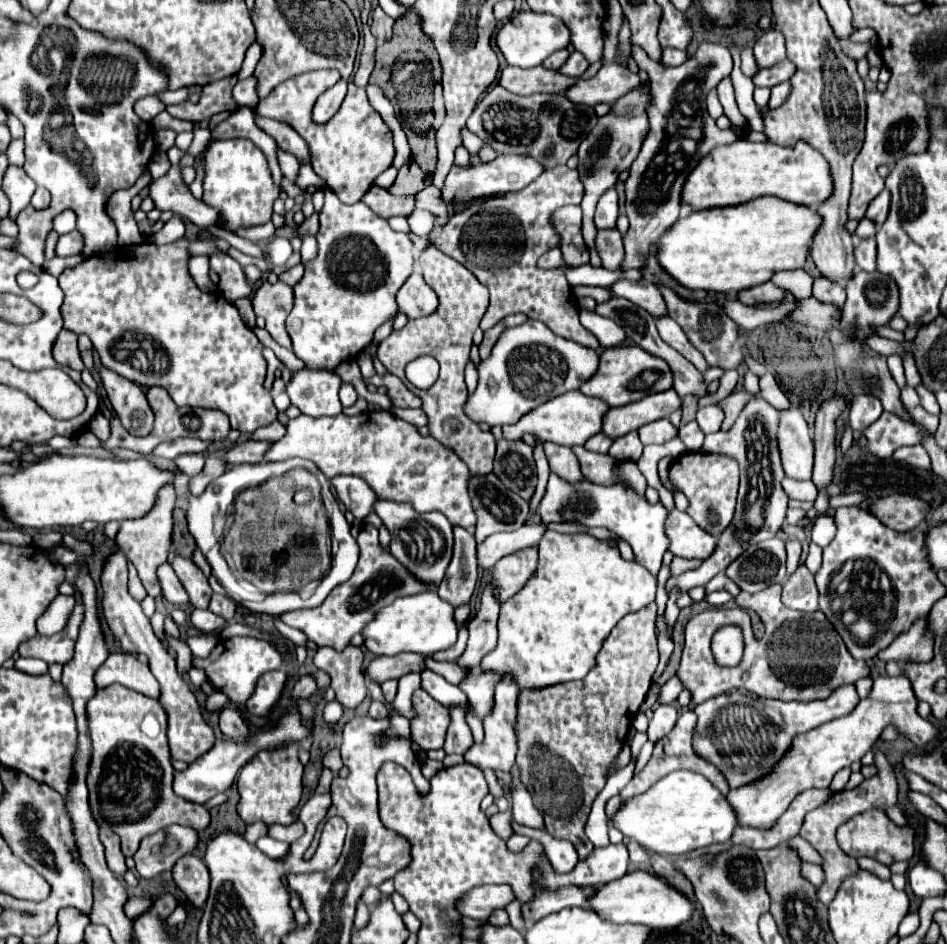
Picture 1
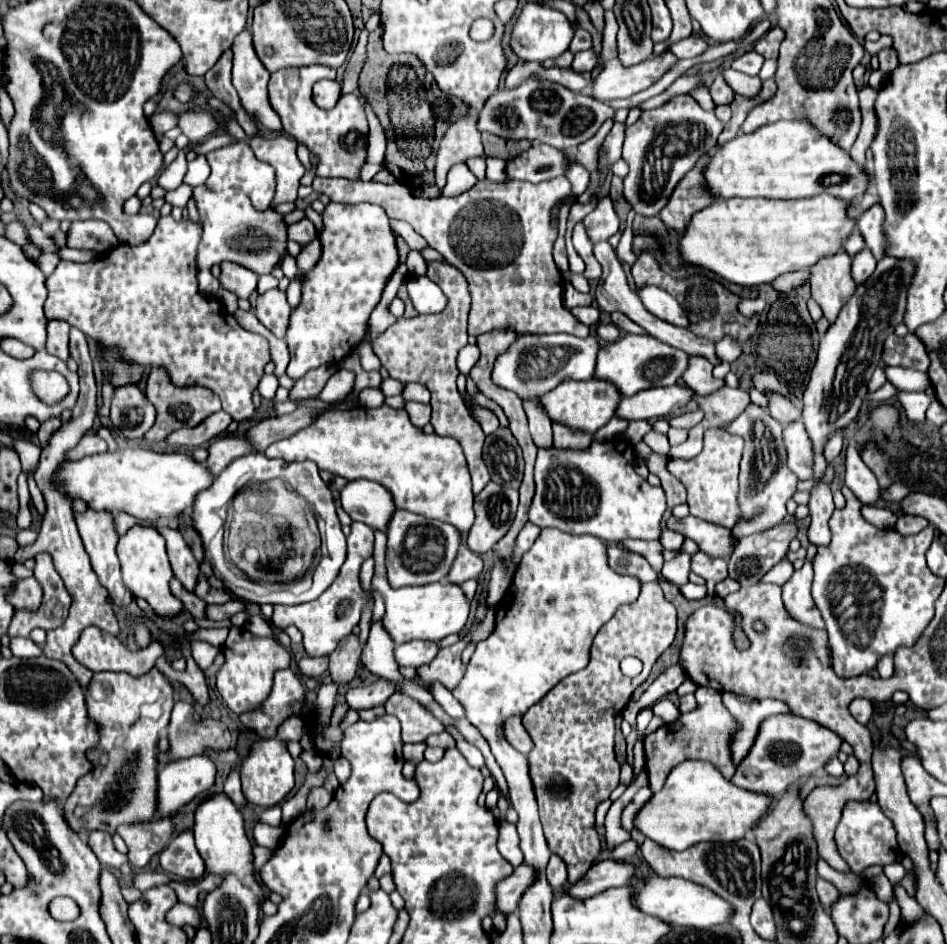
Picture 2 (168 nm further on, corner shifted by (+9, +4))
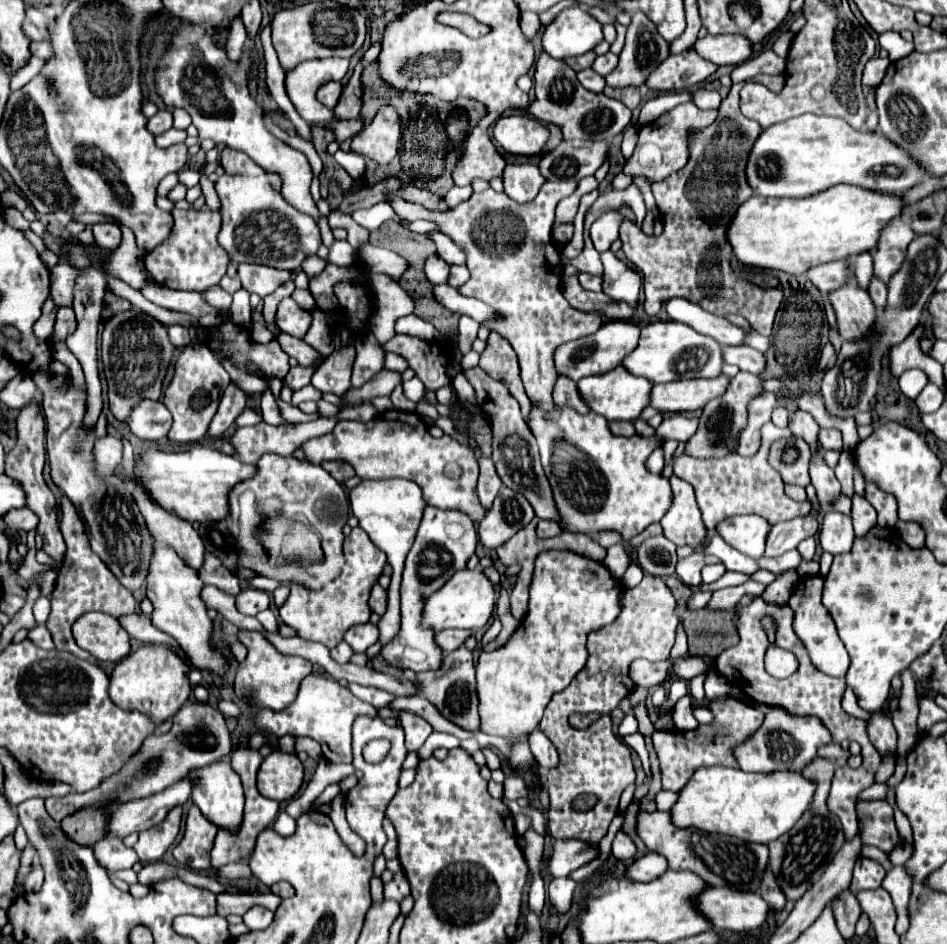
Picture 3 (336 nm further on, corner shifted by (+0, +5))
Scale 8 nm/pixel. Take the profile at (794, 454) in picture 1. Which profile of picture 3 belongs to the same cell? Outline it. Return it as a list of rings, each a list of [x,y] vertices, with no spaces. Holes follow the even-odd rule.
[[[821,444],[811,446],[811,464],[809,464],[809,474],[811,474],[811,484],[817,490],[817,498],[823,508],[829,508],[833,498],[841,492],[841,486],[833,474],[833,468],[829,468],[823,460],[823,448]]]

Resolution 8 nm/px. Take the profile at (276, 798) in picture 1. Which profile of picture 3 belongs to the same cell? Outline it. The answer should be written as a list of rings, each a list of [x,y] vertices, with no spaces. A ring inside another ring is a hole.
[[[271,752],[257,774],[257,788],[265,798],[291,800],[303,784],[303,764],[295,754]]]

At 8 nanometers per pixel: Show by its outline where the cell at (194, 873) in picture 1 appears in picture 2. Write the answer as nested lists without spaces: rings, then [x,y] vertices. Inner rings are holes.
[[[186,829],[168,843],[160,853],[160,865],[166,873],[178,879],[200,879],[204,875],[206,865],[194,845],[192,831]]]

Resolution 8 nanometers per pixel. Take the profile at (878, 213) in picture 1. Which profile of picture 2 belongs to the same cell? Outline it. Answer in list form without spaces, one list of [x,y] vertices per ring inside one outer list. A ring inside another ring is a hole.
[[[874,205],[858,217],[858,231],[862,233],[868,249],[880,261],[886,257],[886,235],[884,235],[884,211],[882,205]]]

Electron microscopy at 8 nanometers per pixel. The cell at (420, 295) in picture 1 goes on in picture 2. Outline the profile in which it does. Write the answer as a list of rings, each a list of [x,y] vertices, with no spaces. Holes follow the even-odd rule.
[[[410,277],[408,295],[418,313],[440,313],[446,307],[446,295],[428,277]]]

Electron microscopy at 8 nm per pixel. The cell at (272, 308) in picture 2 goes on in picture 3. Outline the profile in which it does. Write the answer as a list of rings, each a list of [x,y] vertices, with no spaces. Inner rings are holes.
[[[285,298],[285,300],[281,300],[281,304],[277,308],[275,324],[279,330],[283,330],[295,338],[303,338],[311,324],[311,314],[307,310],[299,308],[293,298]]]

